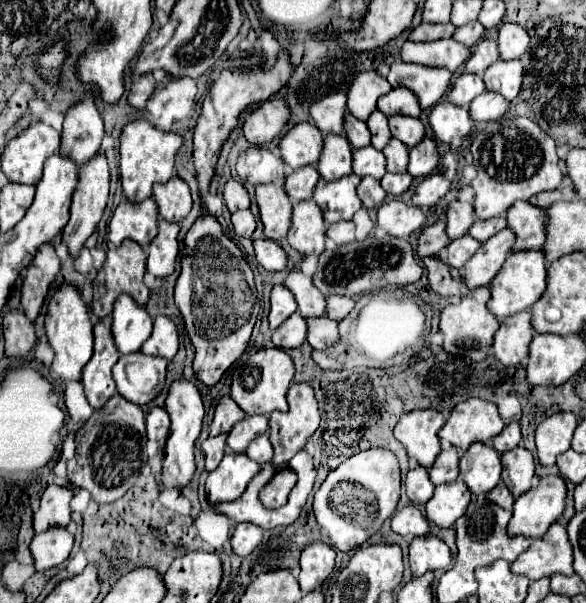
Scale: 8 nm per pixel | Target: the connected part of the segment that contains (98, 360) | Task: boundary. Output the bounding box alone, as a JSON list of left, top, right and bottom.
[82,317,120,409]

